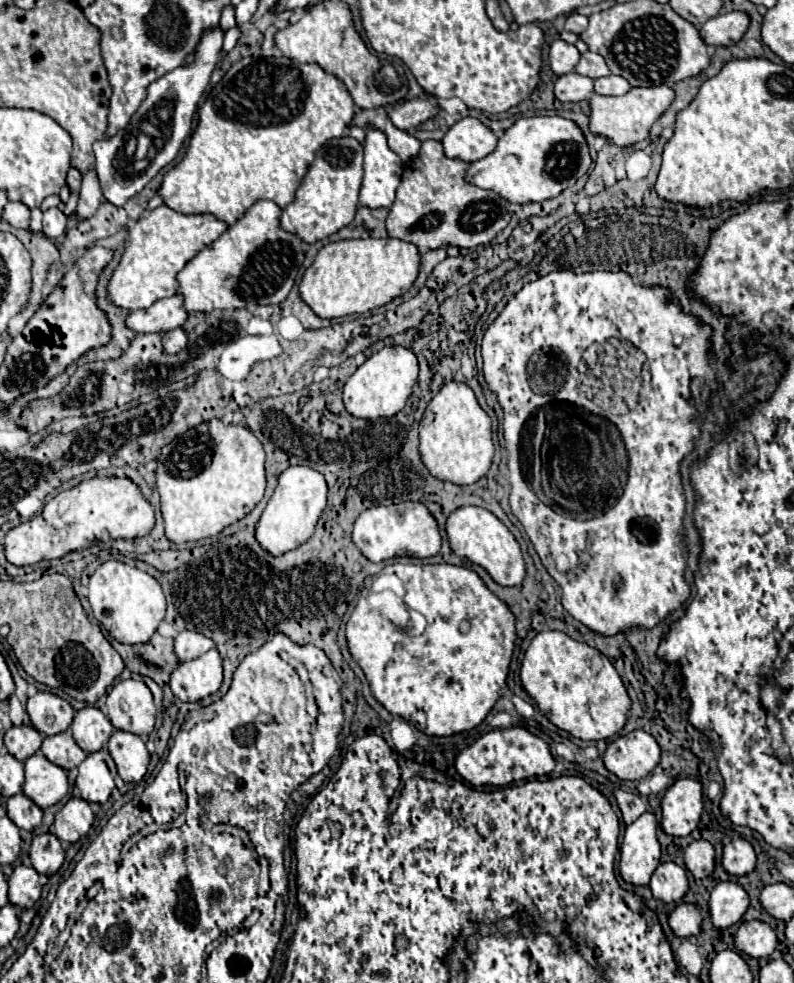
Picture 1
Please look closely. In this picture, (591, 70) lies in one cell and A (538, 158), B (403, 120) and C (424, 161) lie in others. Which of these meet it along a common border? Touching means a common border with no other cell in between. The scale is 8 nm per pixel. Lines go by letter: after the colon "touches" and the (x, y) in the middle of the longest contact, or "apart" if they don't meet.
A: apart
B: apart
C: apart

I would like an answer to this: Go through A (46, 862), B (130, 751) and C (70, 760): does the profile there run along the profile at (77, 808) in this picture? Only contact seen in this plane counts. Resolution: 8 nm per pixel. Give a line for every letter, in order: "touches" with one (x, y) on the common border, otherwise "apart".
A: touches (57, 838)
B: apart
C: apart

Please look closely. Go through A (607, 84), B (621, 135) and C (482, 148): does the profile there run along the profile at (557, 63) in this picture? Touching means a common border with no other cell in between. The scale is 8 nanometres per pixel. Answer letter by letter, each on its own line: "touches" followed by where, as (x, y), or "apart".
A: apart
B: apart
C: apart

